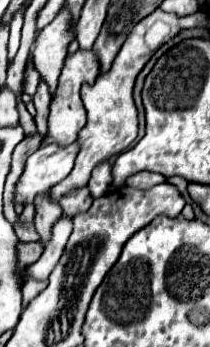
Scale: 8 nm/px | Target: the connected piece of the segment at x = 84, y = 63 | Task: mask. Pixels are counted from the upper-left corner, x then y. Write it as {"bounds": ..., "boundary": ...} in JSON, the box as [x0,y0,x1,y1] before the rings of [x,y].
{"bounds":[45,49,99,145],"boundary":[[[79,49],[77,53],[73,55],[67,55],[65,59],[65,67],[61,71],[61,77],[59,77],[59,87],[57,87],[57,93],[55,93],[55,99],[51,101],[51,115],[49,115],[49,135],[45,139],[45,145],[47,143],[59,143],[59,145],[69,145],[77,139],[79,131],[83,129],[85,121],[87,121],[87,115],[85,115],[85,107],[81,103],[81,97],[79,97],[79,89],[83,83],[93,83],[99,75],[99,61],[95,59],[95,53],[93,51],[83,51]]]}

